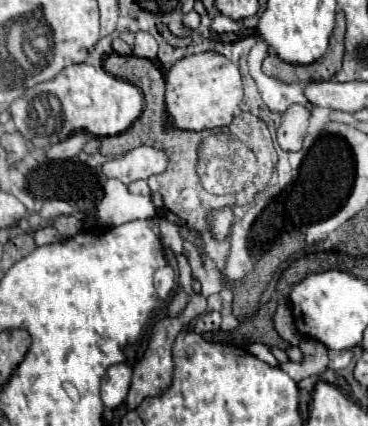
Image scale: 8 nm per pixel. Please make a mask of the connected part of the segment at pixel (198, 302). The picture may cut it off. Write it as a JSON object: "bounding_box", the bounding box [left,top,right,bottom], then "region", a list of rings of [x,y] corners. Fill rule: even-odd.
{"bounding_box":[127,295,207,409],"region":[[[193,295],[187,303],[187,307],[175,315],[175,317],[163,317],[155,323],[153,327],[153,333],[149,337],[149,345],[147,345],[147,351],[139,363],[139,367],[133,369],[133,381],[131,381],[131,389],[129,389],[129,397],[127,397],[127,407],[129,409],[135,409],[145,397],[153,397],[153,395],[159,395],[163,393],[169,385],[171,385],[171,377],[173,377],[173,359],[171,359],[171,345],[175,341],[175,337],[179,335],[179,331],[183,327],[189,325],[191,319],[203,315],[207,311],[207,299],[203,295]]]}

